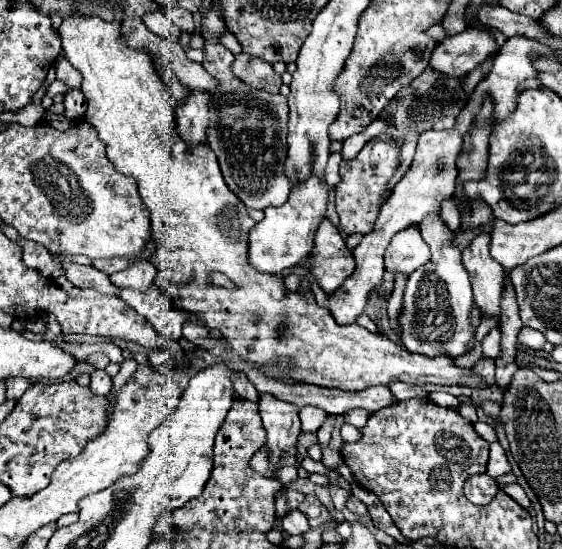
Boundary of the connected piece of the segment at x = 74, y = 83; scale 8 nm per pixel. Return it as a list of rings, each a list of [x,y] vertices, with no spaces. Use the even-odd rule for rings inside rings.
[[[66,57],[56,61],[56,79],[66,83],[68,89],[80,89],[80,85],[82,85],[82,75],[76,69],[72,69],[72,65],[66,61]]]

